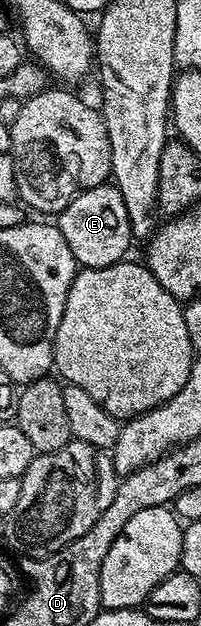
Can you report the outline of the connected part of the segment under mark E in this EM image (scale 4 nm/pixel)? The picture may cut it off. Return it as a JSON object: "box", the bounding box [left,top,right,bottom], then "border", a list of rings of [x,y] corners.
{"box":[56,185,131,267],"border":[[[102,185],[80,191],[71,202],[56,216],[56,227],[63,233],[63,241],[67,241],[67,249],[82,267],[106,267],[112,263],[122,262],[129,251],[131,232],[127,205],[123,205],[123,197],[116,185]]]}

